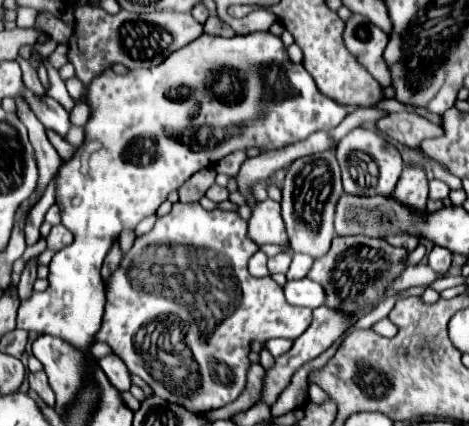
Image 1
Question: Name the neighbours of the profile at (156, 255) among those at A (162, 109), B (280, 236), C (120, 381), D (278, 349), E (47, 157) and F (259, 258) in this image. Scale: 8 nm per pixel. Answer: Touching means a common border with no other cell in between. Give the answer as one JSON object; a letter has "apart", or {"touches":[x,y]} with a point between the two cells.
{"A":{"touches":[103,312]},"B":{"touches":[248,236]},"C":{"touches":[122,360]},"D":{"touches":[278,336]},"E":"apart","F":{"touches":[249,271]}}

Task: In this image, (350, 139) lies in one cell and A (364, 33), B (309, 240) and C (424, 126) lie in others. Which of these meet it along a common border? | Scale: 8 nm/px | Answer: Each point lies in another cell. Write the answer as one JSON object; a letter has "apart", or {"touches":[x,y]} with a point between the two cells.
{"A":"apart","B":{"touches":[340,171]},"C":{"touches":[381,134]}}

